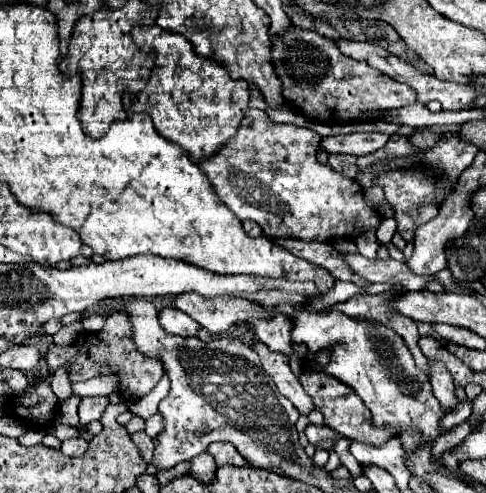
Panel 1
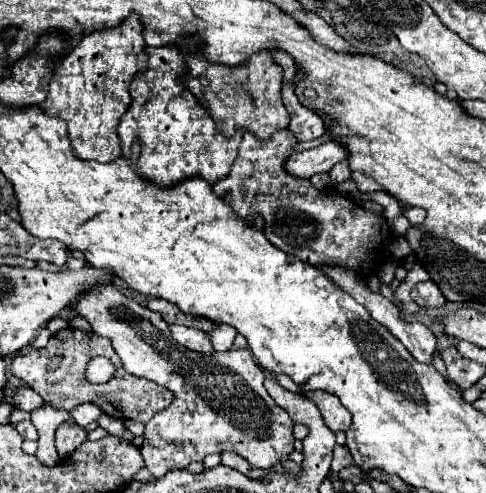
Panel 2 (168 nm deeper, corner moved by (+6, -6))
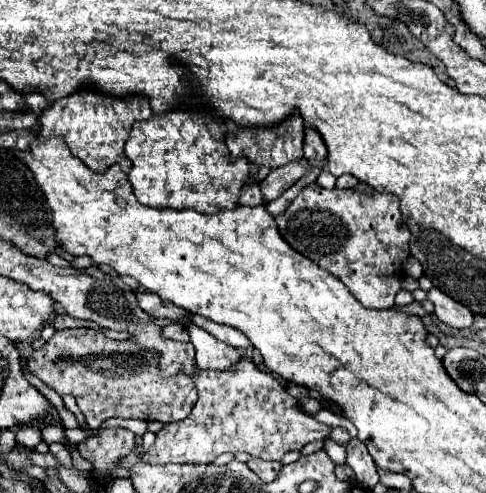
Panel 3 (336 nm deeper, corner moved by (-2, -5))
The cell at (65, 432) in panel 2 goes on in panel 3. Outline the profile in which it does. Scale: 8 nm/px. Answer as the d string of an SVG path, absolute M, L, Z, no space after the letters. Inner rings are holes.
M52 424L52 426L45 426L41 429L42 440L48 444L58 443L62 444L68 452L76 452L78 450L78 444L70 442L64 434L64 428L60 424Z

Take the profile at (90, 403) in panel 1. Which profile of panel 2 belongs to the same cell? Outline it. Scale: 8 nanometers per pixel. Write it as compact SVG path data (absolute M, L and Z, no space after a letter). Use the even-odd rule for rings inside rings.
M84 403L84 407L76 407L76 411L72 411L70 415L74 417L76 425L80 425L80 427L86 427L88 423L96 421L96 419L98 419L102 413L98 411L98 407L92 407L92 405L86 405L86 403Z

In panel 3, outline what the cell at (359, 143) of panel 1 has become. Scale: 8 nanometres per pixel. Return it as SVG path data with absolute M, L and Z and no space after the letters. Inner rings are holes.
M300 158L300 162L290 162L288 166L282 166L280 170L272 170L260 184L264 200L270 202L278 198L284 190L296 184L308 170L310 170L310 162L306 158Z

